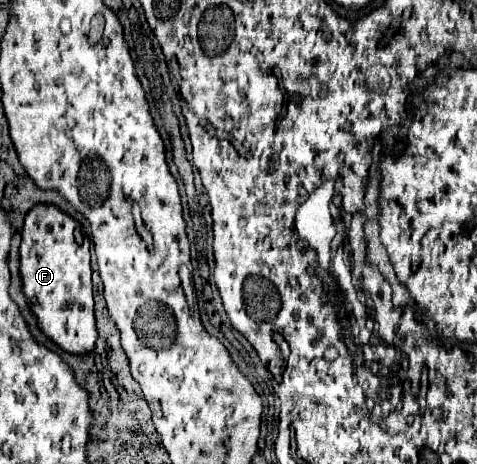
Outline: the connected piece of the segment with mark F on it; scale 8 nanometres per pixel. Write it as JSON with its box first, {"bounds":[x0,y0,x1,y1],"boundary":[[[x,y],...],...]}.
{"bounds":[19,205,97,355],"boundary":[[[35,205],[23,225],[21,245],[19,245],[19,275],[23,283],[23,295],[31,305],[31,311],[37,319],[37,327],[63,351],[71,355],[89,355],[95,349],[97,327],[93,315],[93,285],[91,285],[91,263],[89,263],[89,241],[87,237],[79,245],[75,241],[75,229],[79,223],[65,215],[55,205]]]}

